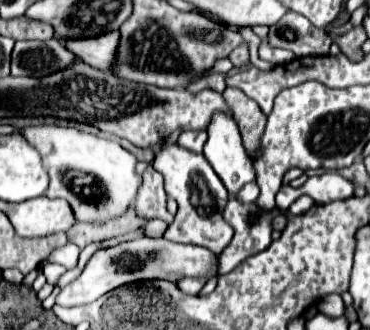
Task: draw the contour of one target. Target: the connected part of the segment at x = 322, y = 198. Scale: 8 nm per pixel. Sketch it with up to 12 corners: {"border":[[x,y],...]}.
{"border":[[337,173],[309,177],[303,195],[323,205],[353,197],[351,181]]}

